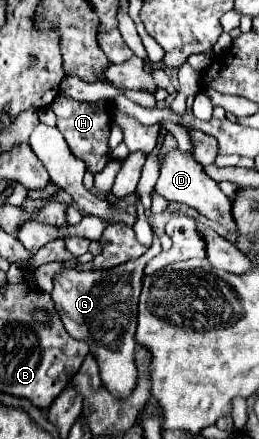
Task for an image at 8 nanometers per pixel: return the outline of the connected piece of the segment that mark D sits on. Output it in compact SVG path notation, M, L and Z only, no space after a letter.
M173 149L167 155L167 159L165 159L163 167L161 167L161 175L157 179L157 185L155 185L155 193L165 197L167 201L185 203L185 205L197 209L207 219L219 221L227 229L227 233L237 235L237 225L235 225L235 221L231 217L231 201L229 201L229 197L219 189L219 185L211 177L207 177L203 173L203 167L193 157L189 157L187 153L183 155L179 149Z

